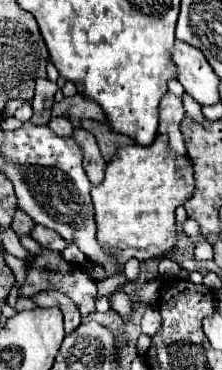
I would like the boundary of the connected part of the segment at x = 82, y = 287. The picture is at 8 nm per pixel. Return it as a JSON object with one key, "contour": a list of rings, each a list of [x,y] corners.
{"contour":[[[43,251],[43,255],[39,257],[33,257],[27,261],[27,281],[25,285],[21,287],[21,293],[25,297],[31,297],[39,291],[47,291],[47,289],[57,289],[57,291],[63,291],[69,299],[73,299],[73,303],[79,307],[81,315],[87,317],[95,311],[95,301],[99,299],[97,295],[97,287],[95,287],[95,281],[91,281],[87,277],[87,273],[77,267],[77,265],[71,265],[67,261],[63,261],[61,253],[55,253],[55,251]]]}

